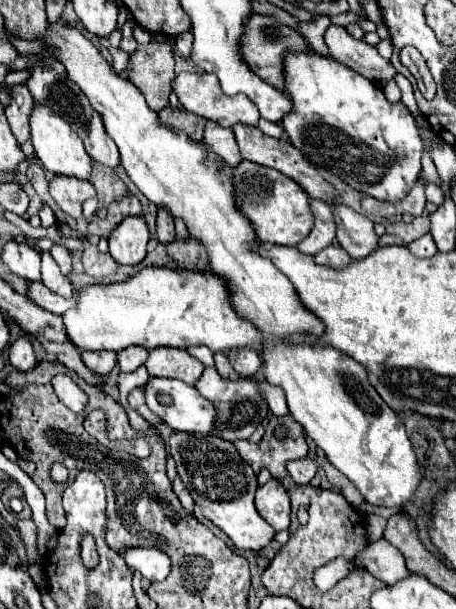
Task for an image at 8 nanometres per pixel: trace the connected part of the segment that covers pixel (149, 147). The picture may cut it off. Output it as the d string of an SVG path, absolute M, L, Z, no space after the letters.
M64 20L50 24L48 34L46 34L46 38L42 38L42 42L46 44L48 50L40 56L56 56L66 66L68 78L72 78L72 82L76 82L84 90L84 94L88 96L92 106L102 114L106 132L114 138L116 146L120 150L122 166L124 166L126 174L130 176L130 180L138 186L138 190L156 206L168 208L174 218L180 216L186 222L190 236L198 238L206 246L208 258L210 258L208 266L212 268L214 274L222 274L228 280L228 286L232 290L232 304L236 306L236 310L244 318L254 322L260 330L270 332L270 334L288 336L294 332L308 332L308 334L320 336L324 330L322 322L318 318L314 318L312 314L308 314L308 310L304 310L304 306L300 306L300 300L298 300L290 280L284 274L280 274L270 260L256 256L254 246L258 242L256 242L252 224L248 222L248 218L244 218L236 210L234 200L232 200L232 168L224 166L224 162L220 162L220 158L216 158L216 154L212 154L212 150L208 150L202 142L192 142L182 132L176 132L176 130L160 124L158 114L148 108L140 90L134 84L130 84L128 78L114 74L112 66L100 56L98 48L88 38L84 38L76 28L66 26Z

